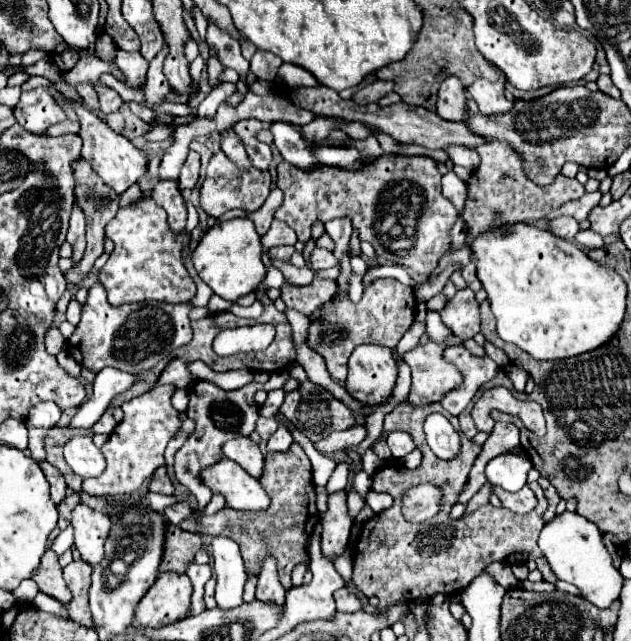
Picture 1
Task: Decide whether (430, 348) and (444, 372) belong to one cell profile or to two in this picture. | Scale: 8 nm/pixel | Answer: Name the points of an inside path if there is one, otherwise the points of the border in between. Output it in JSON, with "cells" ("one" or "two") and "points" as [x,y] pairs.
{"cells":"one","points":[[435,360]]}

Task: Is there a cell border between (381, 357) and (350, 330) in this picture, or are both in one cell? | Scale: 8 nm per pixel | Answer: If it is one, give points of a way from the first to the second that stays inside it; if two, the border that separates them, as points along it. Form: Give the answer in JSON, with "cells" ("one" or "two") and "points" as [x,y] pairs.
{"cells":"two","points":[[344,384],[348,375],[349,357],[359,345],[374,343],[389,346],[393,349]]}

